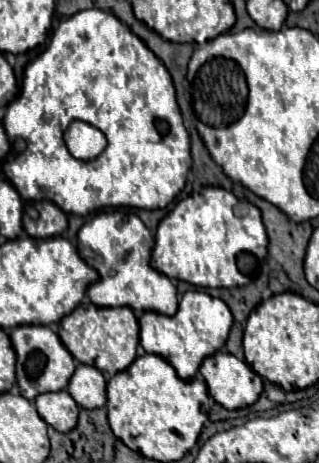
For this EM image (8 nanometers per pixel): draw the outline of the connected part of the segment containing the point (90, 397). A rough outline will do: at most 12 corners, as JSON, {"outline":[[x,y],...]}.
{"outline":[[78,365],[68,393],[84,409],[106,405],[106,379]]}

